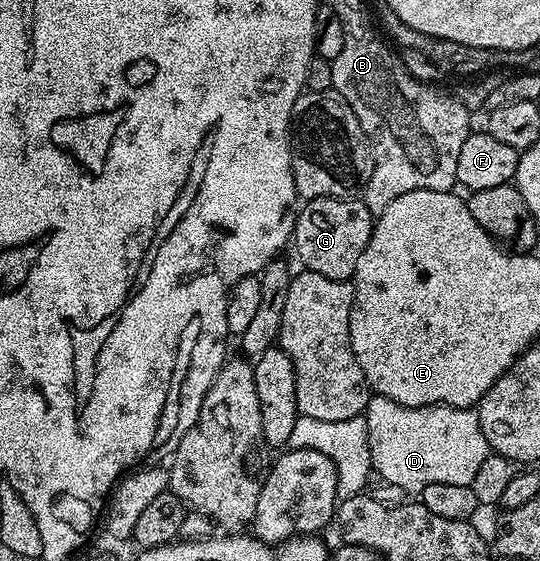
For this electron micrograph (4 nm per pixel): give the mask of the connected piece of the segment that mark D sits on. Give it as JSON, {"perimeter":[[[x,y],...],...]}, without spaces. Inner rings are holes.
{"perimeter":[[[374,393],[371,394],[368,405],[364,412],[366,424],[368,425],[368,449],[370,450],[370,466],[386,483],[391,483],[394,487],[399,487],[402,491],[414,491],[420,493],[428,485],[437,485],[441,481],[444,485],[471,485],[476,477],[476,469],[480,469],[480,465],[484,465],[484,461],[491,455],[491,449],[488,441],[484,437],[484,433],[480,429],[480,421],[478,420],[477,410],[469,407],[447,407],[445,405],[435,405],[432,407],[405,407],[396,401],[392,401],[388,397]]]}

